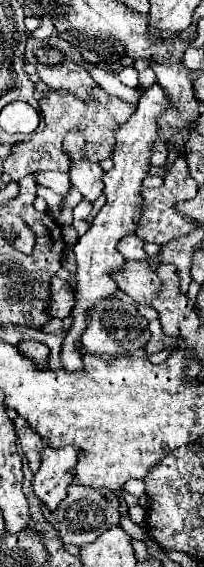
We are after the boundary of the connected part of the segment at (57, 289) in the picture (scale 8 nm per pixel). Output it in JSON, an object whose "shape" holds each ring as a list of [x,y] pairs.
{"shape":[[[54,276],[52,282],[52,304],[50,304],[50,316],[64,320],[70,316],[70,310],[74,308],[74,292],[68,282],[64,282],[60,276]]]}

